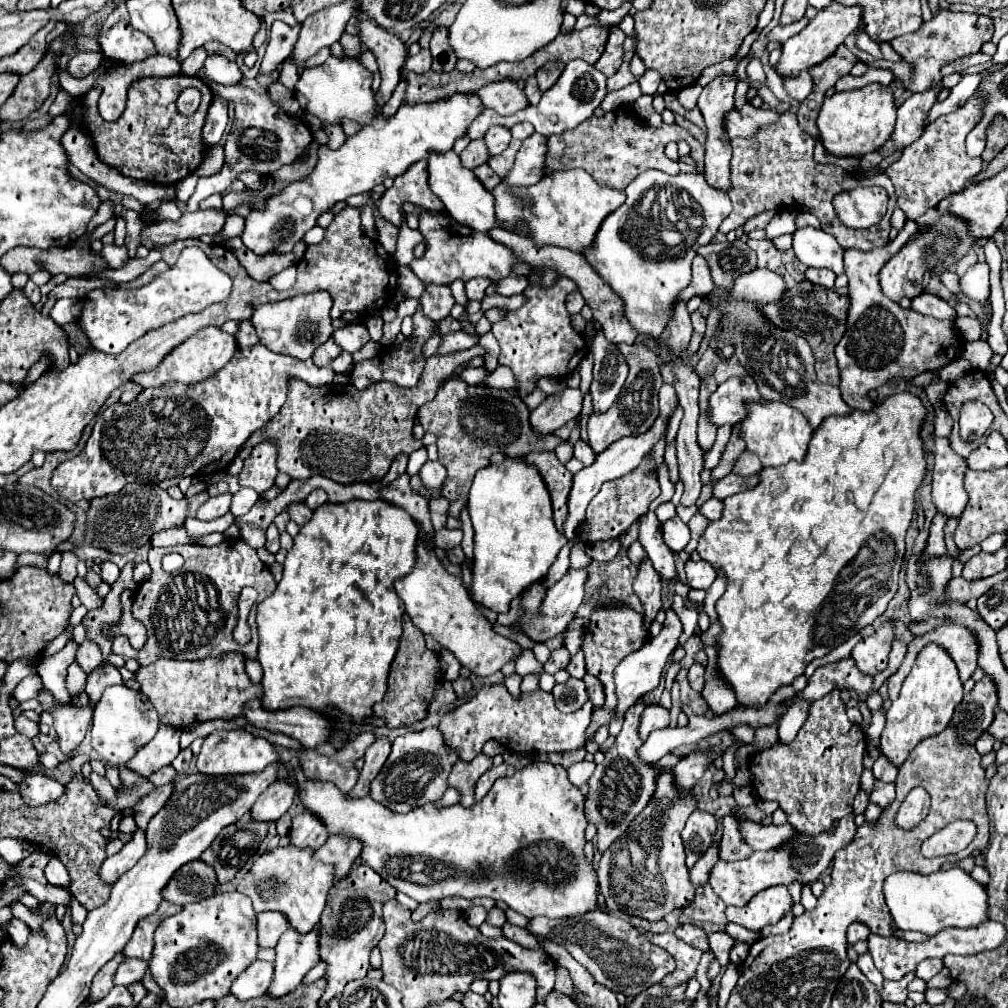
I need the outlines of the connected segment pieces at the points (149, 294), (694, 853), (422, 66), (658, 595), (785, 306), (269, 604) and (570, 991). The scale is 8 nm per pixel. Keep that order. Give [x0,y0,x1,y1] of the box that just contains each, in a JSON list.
[[80,247,232,353],[682,809,716,867],[404,49,432,73],[634,557,662,629],[762,281,848,385],[256,501,418,725],[556,967,578,999]]

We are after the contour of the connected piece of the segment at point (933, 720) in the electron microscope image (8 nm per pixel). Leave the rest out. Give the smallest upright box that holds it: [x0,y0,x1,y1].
[880,643,964,765]

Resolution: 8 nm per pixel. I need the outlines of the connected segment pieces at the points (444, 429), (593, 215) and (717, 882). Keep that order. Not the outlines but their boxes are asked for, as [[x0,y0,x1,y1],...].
[[418,373,562,517],[492,169,624,253],[710,817,856,907]]

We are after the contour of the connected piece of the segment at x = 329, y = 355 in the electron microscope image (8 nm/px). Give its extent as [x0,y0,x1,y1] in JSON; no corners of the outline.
[312,339,342,367]

